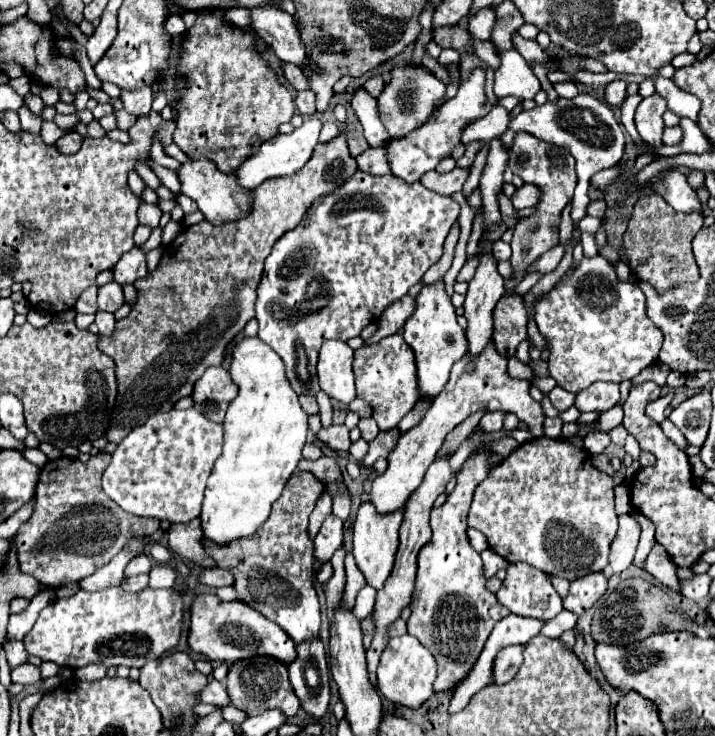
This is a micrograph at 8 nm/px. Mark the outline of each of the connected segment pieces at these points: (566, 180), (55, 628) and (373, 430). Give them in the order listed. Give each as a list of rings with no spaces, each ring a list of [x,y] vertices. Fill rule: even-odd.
[[[518,133],[514,137],[514,147],[510,151],[510,169],[524,181],[540,187],[540,199],[536,203],[536,213],[520,217],[520,221],[514,227],[514,239],[512,239],[512,279],[506,279],[506,295],[514,293],[514,287],[522,283],[526,277],[530,265],[542,257],[548,249],[556,247],[560,243],[558,239],[558,227],[560,227],[560,215],[564,207],[572,201],[574,187],[576,187],[576,169],[574,159],[570,151],[564,147],[556,147],[552,143],[544,143],[542,139],[536,139],[528,133]]]
[[[110,587],[96,593],[80,589],[76,595],[56,599],[46,609],[42,609],[34,629],[24,637],[24,645],[30,655],[40,657],[42,661],[54,661],[58,667],[66,665],[72,669],[80,669],[86,667],[88,663],[102,663],[106,667],[126,665],[142,669],[146,661],[160,659],[166,651],[172,651],[178,645],[182,623],[184,623],[184,603],[180,599],[180,593],[176,593],[174,589],[146,587],[138,593],[128,593],[122,591],[120,587]]]
[[[372,417],[360,419],[358,427],[360,427],[360,431],[362,431],[362,439],[366,439],[366,441],[372,441],[372,439],[378,435],[378,431],[380,431],[378,425],[376,425],[376,421],[374,421]]]

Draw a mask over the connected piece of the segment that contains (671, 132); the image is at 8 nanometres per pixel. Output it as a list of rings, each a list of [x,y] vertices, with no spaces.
[[[666,127],[664,129],[664,145],[678,145],[682,141],[682,129],[680,127]]]

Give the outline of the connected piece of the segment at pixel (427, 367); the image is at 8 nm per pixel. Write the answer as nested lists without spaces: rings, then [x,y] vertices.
[[[444,283],[424,285],[420,295],[416,297],[416,311],[404,325],[404,341],[412,347],[416,355],[416,377],[418,377],[418,399],[420,401],[432,401],[448,383],[448,375],[452,365],[462,359],[468,351],[466,333],[456,321],[454,307],[450,303],[450,297],[444,291]]]

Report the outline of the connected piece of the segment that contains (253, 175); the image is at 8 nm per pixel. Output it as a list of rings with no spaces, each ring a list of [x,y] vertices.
[[[308,119],[308,121],[304,121],[302,127],[294,129],[290,135],[276,135],[274,139],[262,143],[260,149],[254,155],[250,155],[238,167],[238,171],[236,171],[236,179],[238,179],[240,187],[244,187],[244,189],[256,189],[266,179],[272,179],[272,177],[288,177],[294,171],[298,171],[312,157],[312,151],[318,145],[320,129],[322,129],[322,123],[318,119]]]

